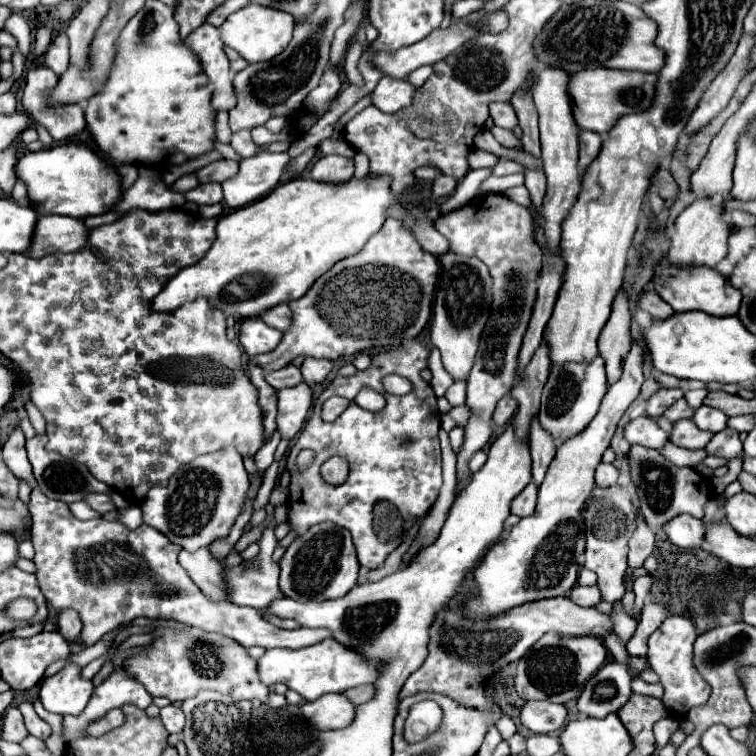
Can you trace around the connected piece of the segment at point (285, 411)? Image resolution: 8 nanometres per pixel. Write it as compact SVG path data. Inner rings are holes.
M305 383L277 391L277 427L281 437L293 439L307 419L311 407L311 389Z

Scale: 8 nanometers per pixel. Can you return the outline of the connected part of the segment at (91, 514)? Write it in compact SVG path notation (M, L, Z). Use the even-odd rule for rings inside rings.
M85 501L71 503L71 511L75 513L75 517L81 517L81 519L95 519L95 517L101 517L101 513L97 513L95 509L91 509Z

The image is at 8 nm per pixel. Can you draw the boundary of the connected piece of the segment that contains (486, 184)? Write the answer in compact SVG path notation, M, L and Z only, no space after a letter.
M511 174L503 177L491 175L481 185L478 195L504 193L507 189L524 184L523 174Z

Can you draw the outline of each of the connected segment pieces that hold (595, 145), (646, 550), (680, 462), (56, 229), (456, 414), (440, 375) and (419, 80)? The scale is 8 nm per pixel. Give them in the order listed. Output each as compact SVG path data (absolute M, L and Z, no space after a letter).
M581 131L579 135L581 141L581 151L579 151L579 173L583 175L587 171L587 167L591 165L591 161L599 155L601 151L601 135L595 131Z
M641 511L637 513L637 529L629 541L629 569L635 571L637 567L643 567L643 561L653 553L655 549L655 533L647 527Z
M667 443L663 449L659 449L659 453L665 459L669 459L671 463L675 463L677 467L695 467L699 461L703 461L707 457L707 453L703 453L703 449L691 451L691 449L677 447L673 443Z
M41 215L37 221L29 257L45 257L51 253L71 253L87 247L89 227L83 219L69 215Z
M461 405L461 407L453 407L451 411L449 411L449 415L457 421L457 425L459 427L463 427L463 425L467 425L467 421L471 419L471 409L467 407L467 405Z
M431 349L429 369L431 369L431 373L433 373L431 387L435 389L435 395L437 395L437 397L443 397L443 395L445 395L445 391L453 385L453 377L445 371L445 367L443 367L443 363L441 363L439 349Z
M425 65L425 67L419 67L415 73L411 73L411 75L407 77L407 81L409 81L413 87L421 87L421 85L427 81L429 75L431 75L431 67Z

